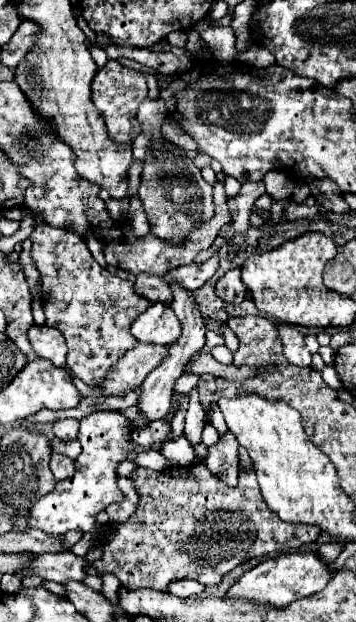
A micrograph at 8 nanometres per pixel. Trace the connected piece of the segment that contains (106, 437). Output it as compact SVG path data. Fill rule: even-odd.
M99 410L79 420L79 442L83 452L75 460L75 474L57 482L55 490L37 500L29 512L31 528L47 534L65 534L69 530L91 532L95 518L109 504L121 502L125 496L117 486L117 466L133 458L135 444L131 440L131 424L121 410Z

